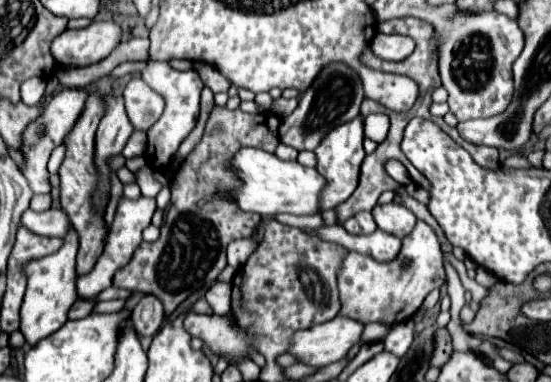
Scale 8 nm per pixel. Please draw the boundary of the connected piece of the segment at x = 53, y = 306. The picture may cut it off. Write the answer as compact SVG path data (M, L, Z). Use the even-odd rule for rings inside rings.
M71 228L65 244L55 252L49 254L45 258L33 260L29 264L25 264L25 274L27 274L27 292L23 298L23 306L21 306L21 326L19 330L23 332L25 340L29 346L35 346L41 338L47 338L49 334L57 332L65 322L67 322L67 312L73 306L73 302L79 298L77 290L75 290L75 256L79 250L79 242L77 242L77 234Z

